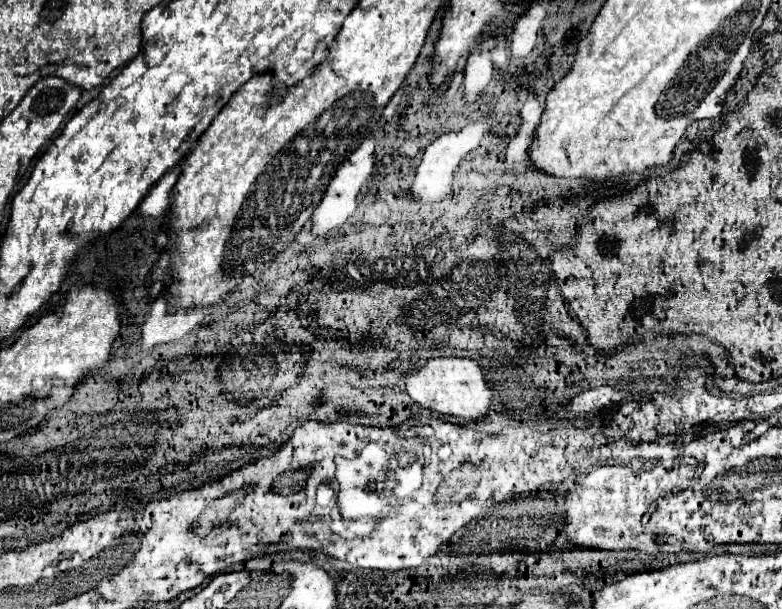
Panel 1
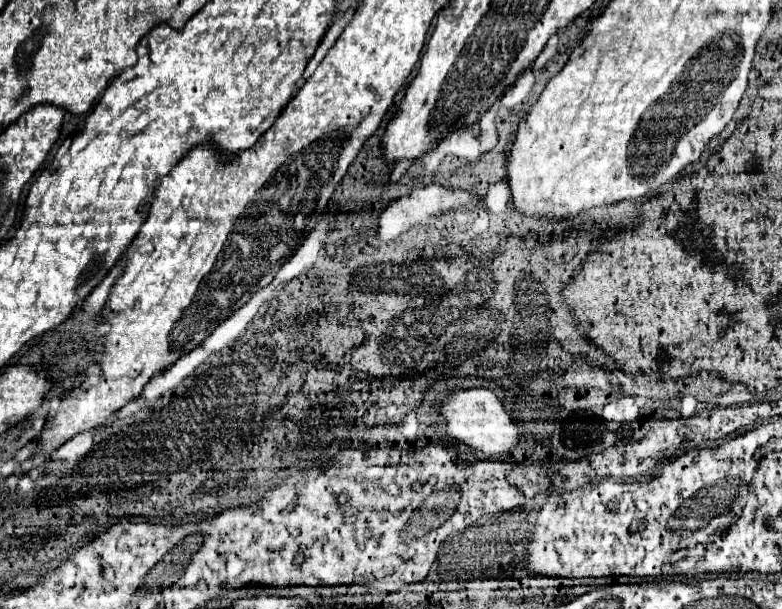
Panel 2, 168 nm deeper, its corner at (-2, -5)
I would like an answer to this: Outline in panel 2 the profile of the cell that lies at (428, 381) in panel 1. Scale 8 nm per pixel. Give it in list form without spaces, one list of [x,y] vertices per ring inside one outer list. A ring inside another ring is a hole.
[[[464,389],[454,391],[444,403],[436,405],[436,409],[448,419],[448,433],[456,441],[468,445],[474,451],[486,455],[486,459],[512,459],[512,451],[520,443],[520,433],[512,423],[512,417],[504,411],[502,403],[488,389]]]

